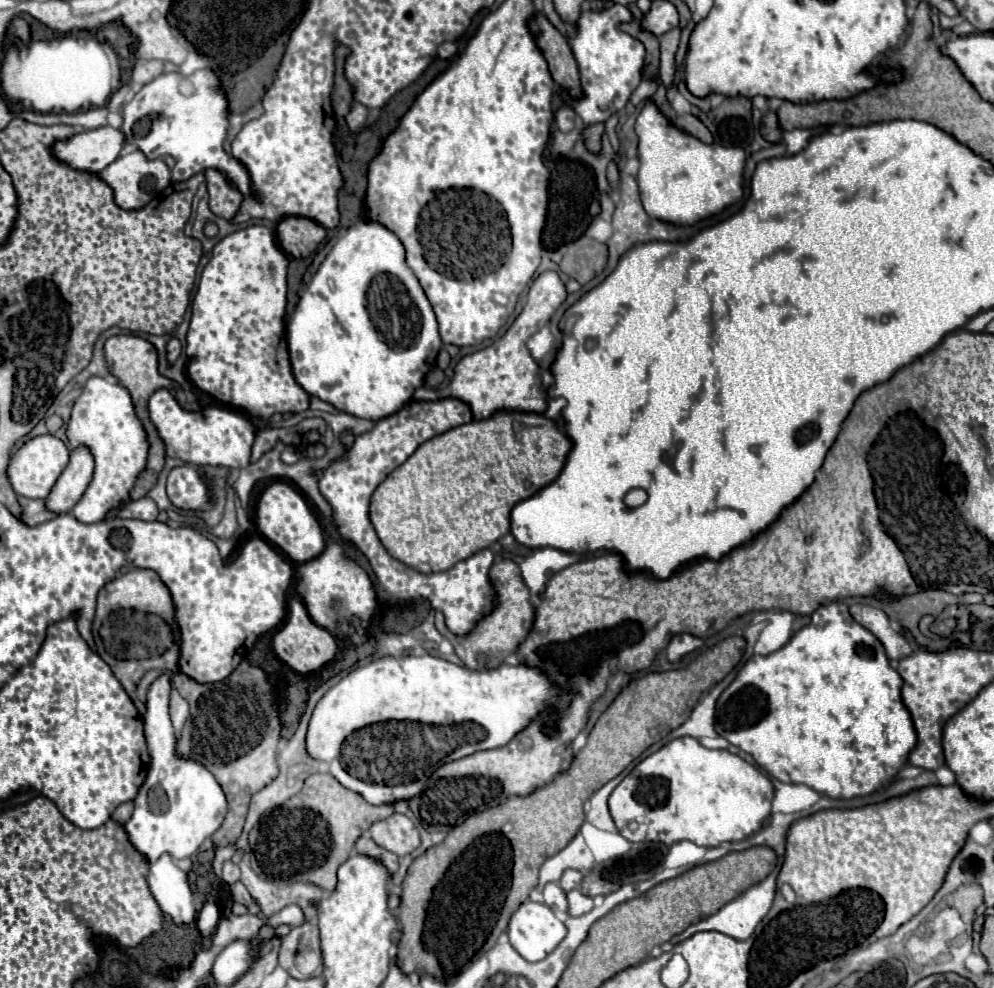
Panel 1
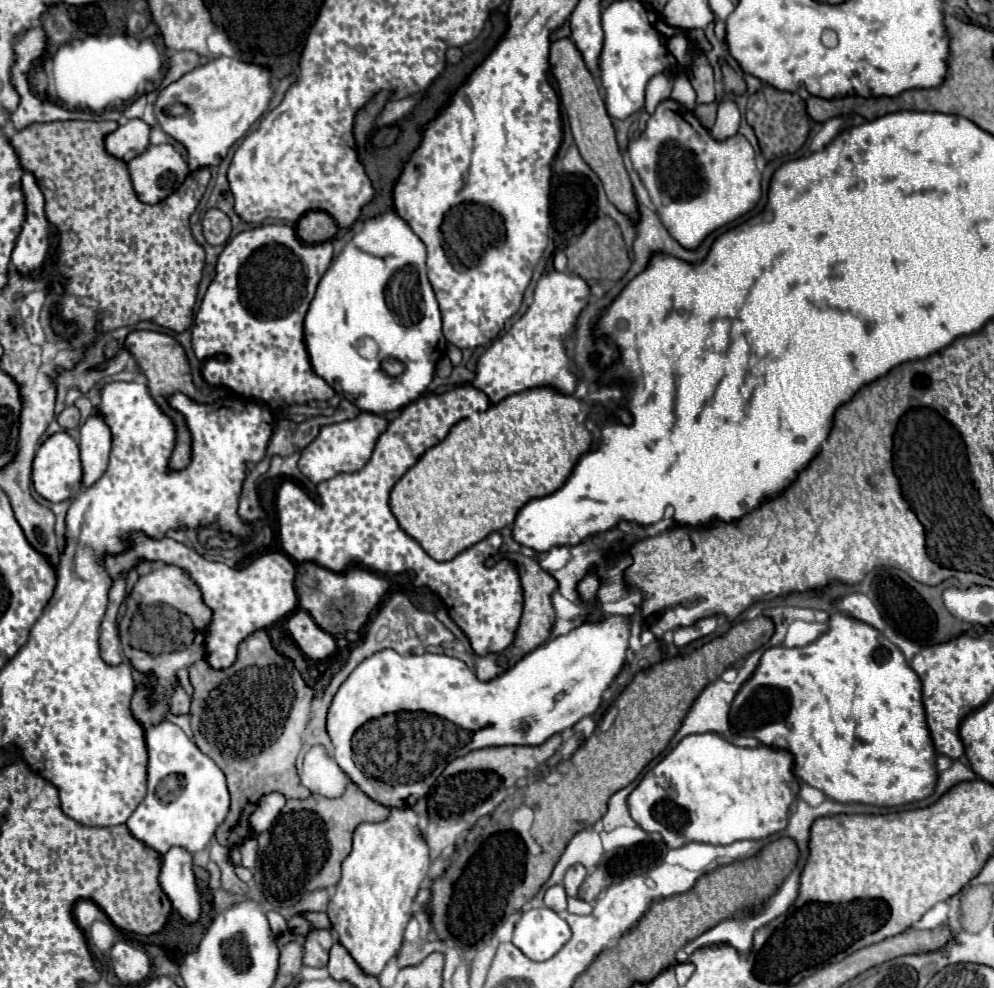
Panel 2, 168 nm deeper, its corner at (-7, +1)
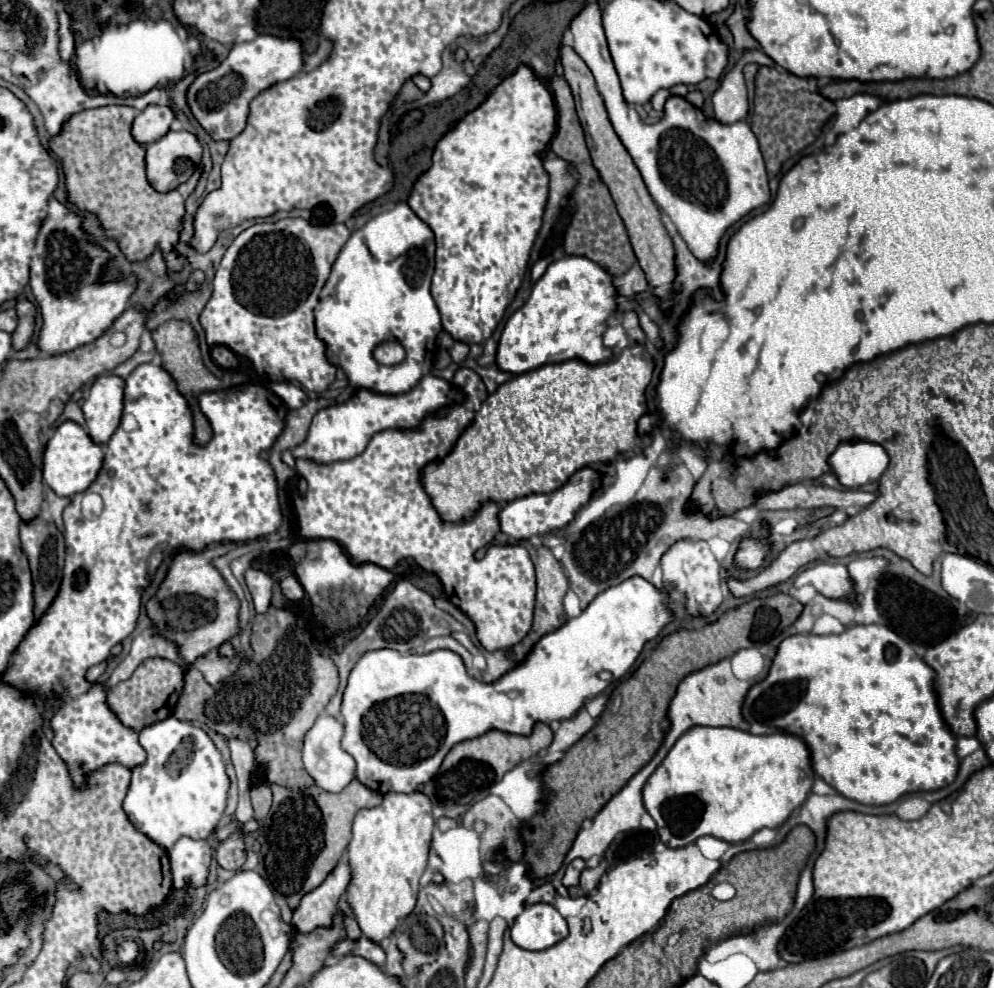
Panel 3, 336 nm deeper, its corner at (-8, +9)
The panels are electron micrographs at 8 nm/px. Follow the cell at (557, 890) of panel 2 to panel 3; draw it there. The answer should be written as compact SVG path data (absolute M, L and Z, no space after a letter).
M544 883L544 885L534 887L534 889L530 891L530 895L526 897L524 905L534 905L534 903L554 903L554 899L556 899L554 887L552 887L550 883Z

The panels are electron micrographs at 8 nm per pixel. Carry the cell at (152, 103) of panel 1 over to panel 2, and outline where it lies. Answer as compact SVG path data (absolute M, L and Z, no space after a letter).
M241 53L237 54L236 57L223 56L195 67L167 85L153 103L153 113L161 131L187 149L189 171L199 167L217 167L229 147L267 111L271 99L271 73L265 67L243 63Z

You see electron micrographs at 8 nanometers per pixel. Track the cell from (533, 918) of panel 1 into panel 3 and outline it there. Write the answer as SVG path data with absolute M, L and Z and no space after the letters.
M536 903L524 907L510 927L512 941L530 951L542 951L568 935L566 919L548 903Z

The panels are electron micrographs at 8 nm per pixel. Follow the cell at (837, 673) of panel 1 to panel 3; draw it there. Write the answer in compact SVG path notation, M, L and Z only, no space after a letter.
M854 625L854 627L848 627L840 635L824 635L824 637L812 635L812 633L810 635L792 635L780 643L768 677L750 689L750 693L744 701L742 713L748 723L754 723L754 721L766 723L772 727L780 727L786 733L802 737L810 747L812 765L814 765L816 775L822 777L828 785L832 785L840 795L854 799L858 803L864 803L864 805L888 805L906 793L936 791L936 789L950 785L956 779L958 765L960 765L960 759L956 755L956 737L942 717L942 711L938 705L938 695L934 691L934 677L936 677L934 669L928 667L914 653L912 645L908 641L904 641L900 635L896 635L894 631L890 631L886 625Z

